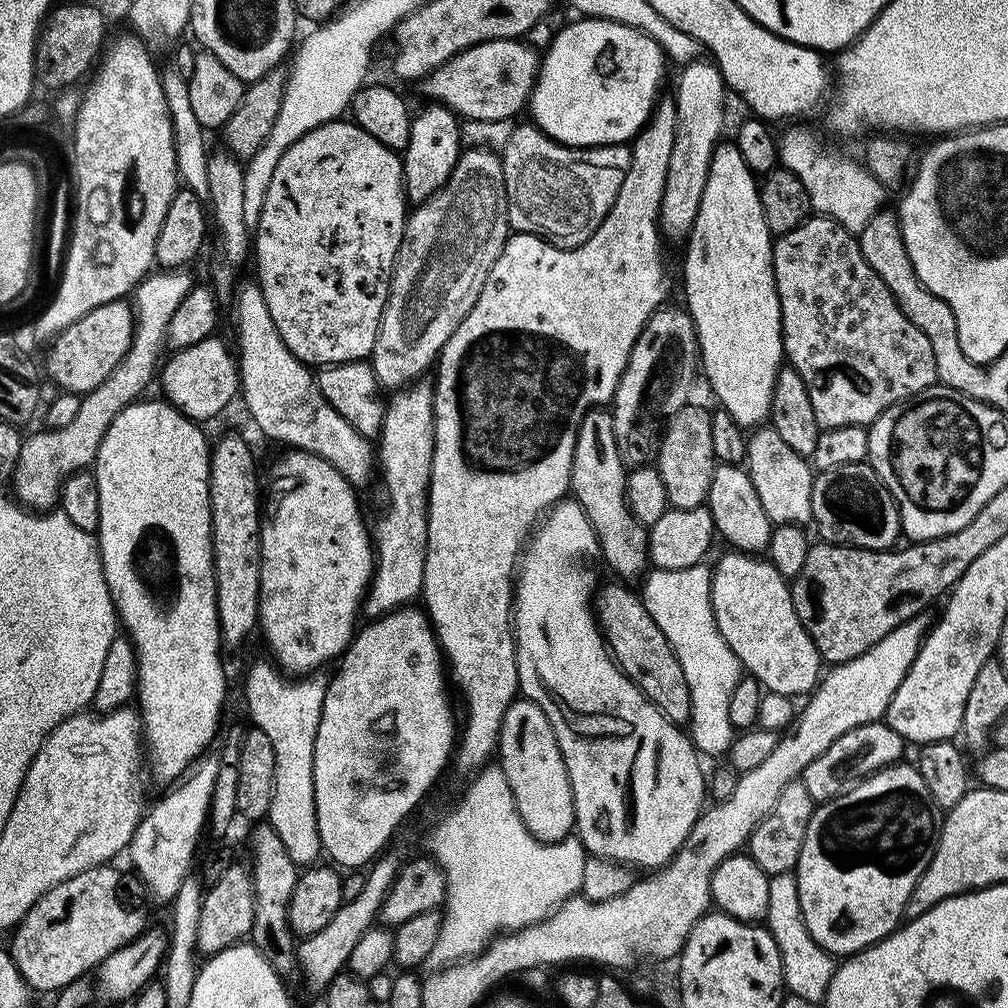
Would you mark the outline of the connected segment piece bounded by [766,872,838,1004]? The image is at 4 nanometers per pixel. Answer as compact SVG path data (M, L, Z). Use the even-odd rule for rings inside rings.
M783 872L777 876L769 876L768 881L770 882L770 906L766 927L780 951L785 989L791 995L820 1004L828 992L830 978L834 978L836 973L837 961L832 953L818 946L818 942L810 938L810 930L806 930L802 906L798 902L798 882L795 875L792 872Z

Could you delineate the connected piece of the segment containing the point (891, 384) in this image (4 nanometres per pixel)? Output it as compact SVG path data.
M812 214L796 229L777 235L772 245L772 269L780 299L784 354L787 363L792 363L793 370L810 388L814 418L818 418L821 429L867 426L890 406L911 401L922 390L937 383L930 338L902 314L886 282L882 282L882 278L870 270L870 262L862 258L859 239L838 222Z

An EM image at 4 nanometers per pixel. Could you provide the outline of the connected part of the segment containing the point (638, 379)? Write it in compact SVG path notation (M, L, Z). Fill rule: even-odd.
M668 307L657 308L655 314L646 322L644 329L640 331L610 405L614 434L618 442L618 454L628 466L647 465L660 455L660 444L664 440L666 422L672 419L681 406L689 403L688 391L692 388L692 379L698 376L698 345L692 315L683 307Z

